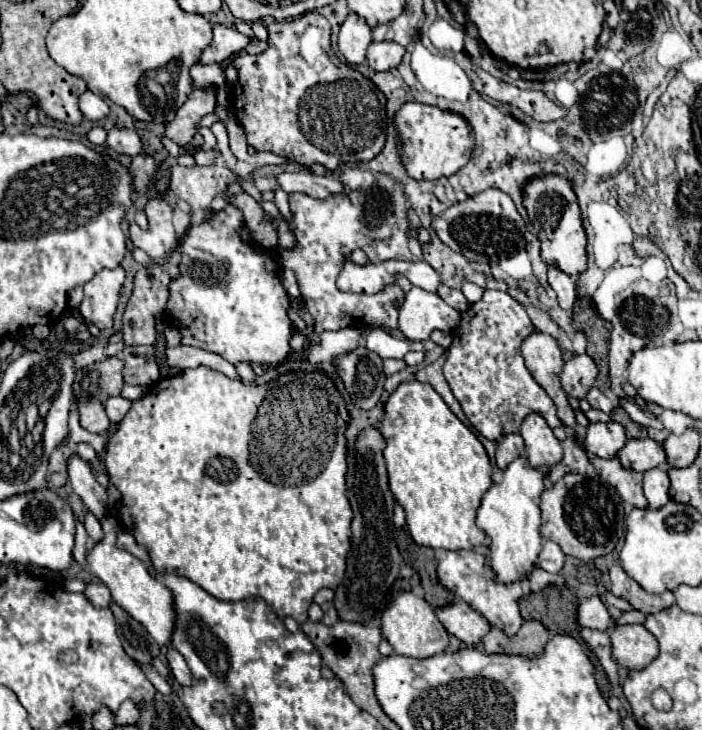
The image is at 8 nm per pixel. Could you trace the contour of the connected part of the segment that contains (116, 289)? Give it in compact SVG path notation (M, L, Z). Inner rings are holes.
M100 270L86 286L80 314L86 322L96 324L100 330L108 330L114 324L118 300L122 296L124 270Z

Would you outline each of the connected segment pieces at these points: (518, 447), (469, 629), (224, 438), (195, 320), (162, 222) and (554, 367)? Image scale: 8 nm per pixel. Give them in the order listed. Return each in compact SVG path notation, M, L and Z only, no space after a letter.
M504 434L496 444L496 464L498 468L506 468L516 456L524 456L524 440L520 434Z
M452 602L440 608L434 608L438 620L444 624L448 634L466 642L468 646L476 646L484 634L488 634L488 620L470 608L466 602Z
M208 366L186 368L178 376L168 376L158 380L140 400L132 402L128 414L120 422L116 434L106 446L106 474L110 482L122 492L120 518L126 530L130 530L136 542L144 544L150 552L152 566L156 572L172 572L190 578L208 594L220 600L242 600L244 596L260 596L276 608L280 618L292 616L298 624L308 620L308 606L314 600L314 594L322 588L338 588L346 570L346 554L350 550L350 522L352 508L346 488L346 430L350 424L350 414L346 408L344 396L338 392L334 380L322 370L302 372L292 370L270 384L252 386L240 378L228 378L226 374L212 370Z
M226 206L212 220L192 224L186 238L180 244L180 276L170 284L168 314L172 324L182 334L182 344L198 346L208 352L216 352L228 362L254 362L254 364L280 364L290 352L290 338L294 334L286 308L290 306L286 290L280 282L280 268L272 260L270 252L258 252L250 242L242 242L238 228L244 224L242 212L234 206Z
M154 198L146 204L146 216L150 222L148 230L142 230L138 224L130 226L130 240L136 248L148 252L152 260L164 256L176 248L178 238L172 226L172 210L162 198Z
M536 330L522 342L522 356L534 380L554 400L558 408L558 416L564 422L564 426L572 426L576 418L574 418L574 410L568 404L568 396L560 384L564 358L562 358L562 348L558 346L558 342L550 334Z

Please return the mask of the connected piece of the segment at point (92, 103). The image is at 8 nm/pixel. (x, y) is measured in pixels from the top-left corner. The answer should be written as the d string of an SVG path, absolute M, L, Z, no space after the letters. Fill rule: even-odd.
M84 92L82 96L80 96L80 110L82 110L82 114L84 114L84 118L86 120L90 120L90 122L98 122L98 120L102 120L102 118L106 118L106 114L108 114L108 104L106 104L106 100L102 98L102 96L98 96L98 94L94 94L94 92Z

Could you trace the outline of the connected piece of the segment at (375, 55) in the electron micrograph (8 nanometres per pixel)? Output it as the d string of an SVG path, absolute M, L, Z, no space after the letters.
M372 42L368 48L368 64L374 70L384 72L396 68L402 62L404 52L404 46L400 46L398 42Z

